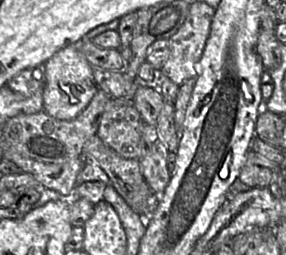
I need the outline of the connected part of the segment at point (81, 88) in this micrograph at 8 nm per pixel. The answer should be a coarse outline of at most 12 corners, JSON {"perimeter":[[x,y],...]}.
{"perimeter":[[71,45],[44,66],[43,111],[76,118],[99,90]]}

